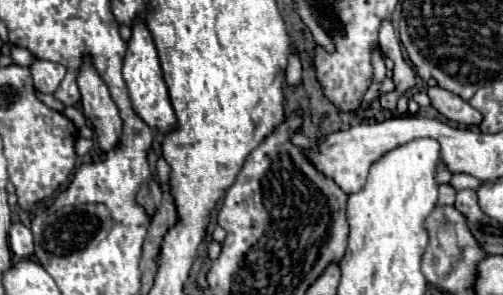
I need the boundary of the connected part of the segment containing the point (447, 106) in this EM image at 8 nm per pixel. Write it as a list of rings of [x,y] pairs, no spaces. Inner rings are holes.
[[[429,87],[427,95],[431,99],[431,105],[447,119],[451,119],[455,123],[465,123],[465,125],[481,123],[481,113],[477,109],[473,109],[467,101],[463,101],[459,95],[445,91],[441,87]]]

